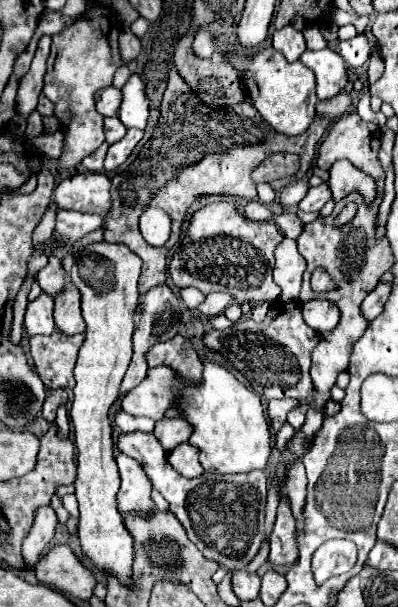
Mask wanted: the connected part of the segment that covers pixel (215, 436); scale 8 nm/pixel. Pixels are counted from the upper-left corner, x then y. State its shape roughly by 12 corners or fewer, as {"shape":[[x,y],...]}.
{"shape":[[214,361],[190,385],[150,369],[122,409],[154,421],[182,401],[208,473],[264,469],[260,397]]}

